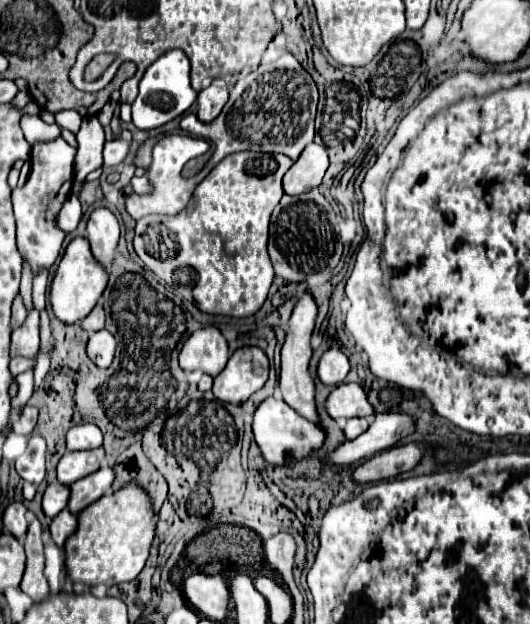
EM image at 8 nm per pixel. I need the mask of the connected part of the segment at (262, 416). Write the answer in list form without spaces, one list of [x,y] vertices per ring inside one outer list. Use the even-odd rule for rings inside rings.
[[[280,395],[278,397],[268,397],[266,401],[260,403],[260,407],[254,413],[252,429],[254,429],[254,439],[256,439],[256,443],[262,451],[262,457],[274,467],[282,467],[282,465],[290,463],[290,449],[292,447],[302,447],[306,453],[312,453],[312,451],[318,451],[326,441],[324,431],[320,427],[316,427],[314,423],[308,423],[296,411],[292,411],[280,399]]]

